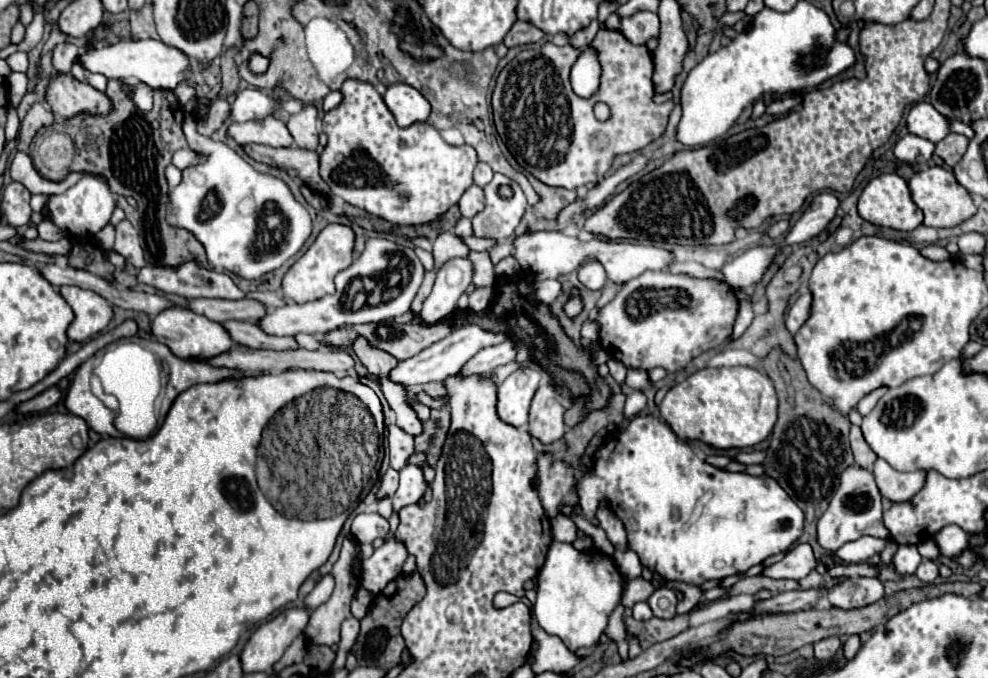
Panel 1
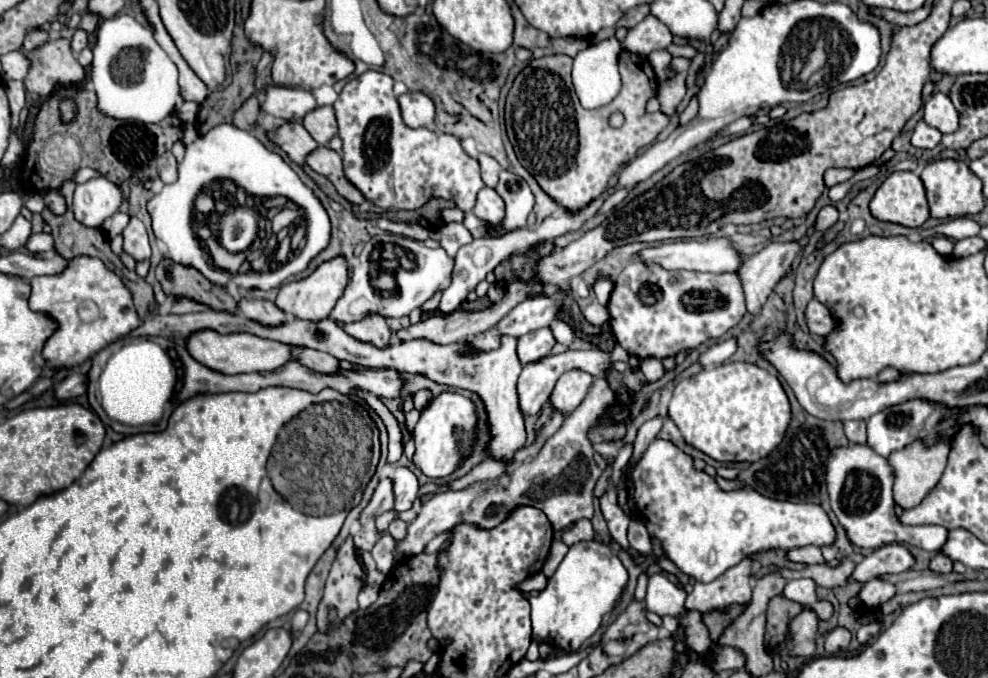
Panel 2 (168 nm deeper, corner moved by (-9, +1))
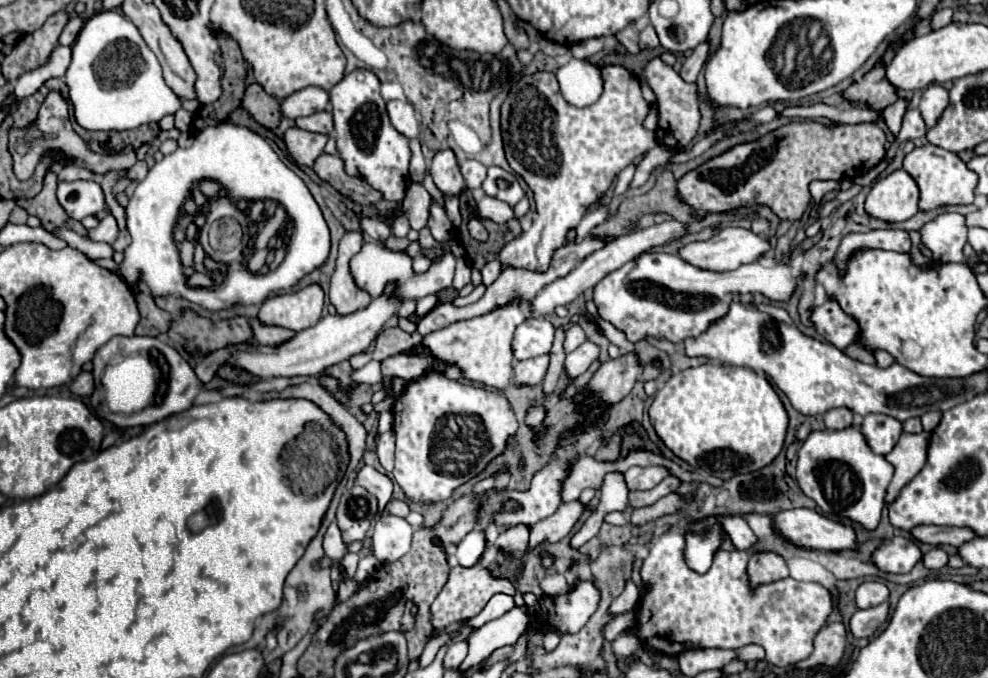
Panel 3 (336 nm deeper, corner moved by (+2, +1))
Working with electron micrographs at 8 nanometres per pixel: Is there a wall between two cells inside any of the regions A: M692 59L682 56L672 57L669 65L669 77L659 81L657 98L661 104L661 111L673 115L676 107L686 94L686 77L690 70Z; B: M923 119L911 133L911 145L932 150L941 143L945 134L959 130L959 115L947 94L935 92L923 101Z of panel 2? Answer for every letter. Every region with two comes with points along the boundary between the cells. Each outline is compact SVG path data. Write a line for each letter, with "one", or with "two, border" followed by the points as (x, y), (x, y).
A: one
B: two, border (922, 119), (933, 127), (943, 134)

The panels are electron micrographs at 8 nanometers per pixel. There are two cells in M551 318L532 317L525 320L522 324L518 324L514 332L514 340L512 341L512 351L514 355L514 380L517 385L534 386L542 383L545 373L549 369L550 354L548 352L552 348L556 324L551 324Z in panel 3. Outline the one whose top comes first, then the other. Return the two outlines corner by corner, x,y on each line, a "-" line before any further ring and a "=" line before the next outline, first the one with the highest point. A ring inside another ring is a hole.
532,317
518,324
512,341
516,361
535,358
551,350
556,330
556,324
551,323
551,318
=
542,354
527,360
514,361
514,380
517,385
534,386
542,383
549,369
550,354

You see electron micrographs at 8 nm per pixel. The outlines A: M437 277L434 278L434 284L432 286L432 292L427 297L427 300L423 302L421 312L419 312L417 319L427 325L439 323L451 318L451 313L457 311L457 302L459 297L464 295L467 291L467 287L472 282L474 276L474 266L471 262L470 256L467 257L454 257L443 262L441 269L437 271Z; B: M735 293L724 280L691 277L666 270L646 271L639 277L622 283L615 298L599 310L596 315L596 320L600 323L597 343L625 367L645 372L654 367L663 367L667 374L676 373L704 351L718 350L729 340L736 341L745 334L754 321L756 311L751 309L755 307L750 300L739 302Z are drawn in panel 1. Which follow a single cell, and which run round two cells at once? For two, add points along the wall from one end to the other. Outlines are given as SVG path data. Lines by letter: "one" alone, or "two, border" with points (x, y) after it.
A: one
B: two, border (740, 302), (730, 332), (730, 339)

